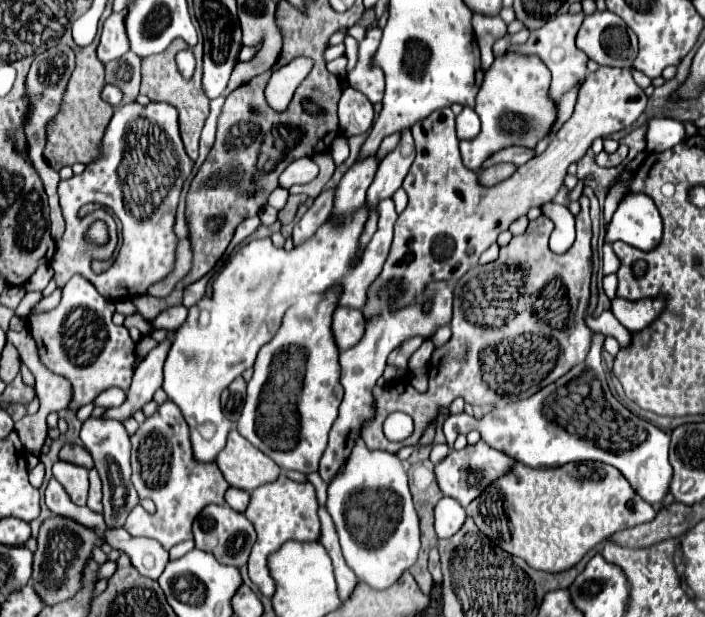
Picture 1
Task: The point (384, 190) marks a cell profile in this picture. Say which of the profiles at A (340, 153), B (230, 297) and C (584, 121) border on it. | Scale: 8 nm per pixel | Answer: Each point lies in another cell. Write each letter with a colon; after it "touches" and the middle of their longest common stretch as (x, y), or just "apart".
A: apart
B: touches (377, 221)
C: touches (414, 158)

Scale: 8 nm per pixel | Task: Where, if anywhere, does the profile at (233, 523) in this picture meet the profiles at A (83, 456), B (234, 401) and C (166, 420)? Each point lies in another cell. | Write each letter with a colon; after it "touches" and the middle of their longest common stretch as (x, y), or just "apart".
A: apart
B: apart
C: touches (199, 513)

